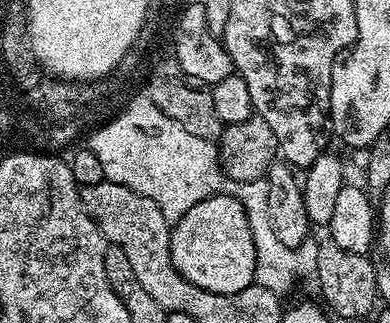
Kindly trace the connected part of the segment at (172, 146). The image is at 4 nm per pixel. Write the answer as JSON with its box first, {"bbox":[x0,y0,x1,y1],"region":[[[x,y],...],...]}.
{"bbox":[91,100,226,222],"region":[[[150,100],[137,103],[132,108],[132,118],[117,121],[112,136],[101,140],[103,146],[93,145],[91,149],[98,162],[102,162],[104,178],[150,198],[169,222],[180,220],[190,206],[198,206],[207,196],[225,191],[226,177],[220,167],[217,145],[184,130]]]}

